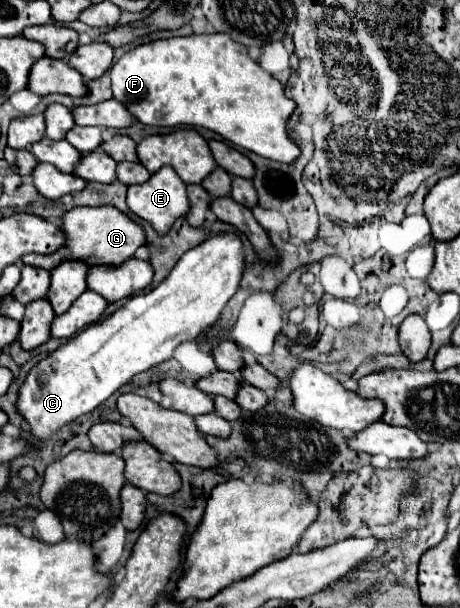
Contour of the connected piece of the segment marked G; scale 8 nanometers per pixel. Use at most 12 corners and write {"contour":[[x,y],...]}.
{"contour":[[116,206],[64,214],[66,246],[28,254],[46,270],[64,260],[120,264],[146,246],[146,232]]}

